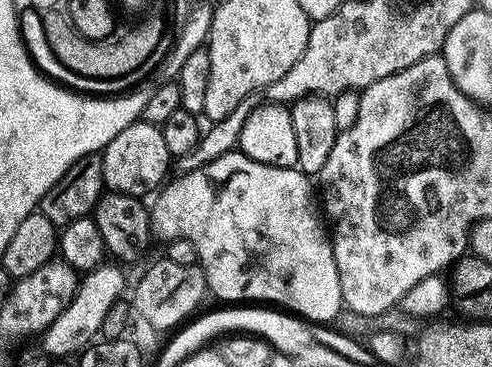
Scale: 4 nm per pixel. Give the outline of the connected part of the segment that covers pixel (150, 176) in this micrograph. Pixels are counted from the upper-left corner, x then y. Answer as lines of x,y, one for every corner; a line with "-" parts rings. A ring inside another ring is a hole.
141,119
124,127
124,131
120,131
120,135
116,135
116,139
112,139
112,143
101,150
101,155
106,189
128,197
142,199
145,193
153,194
167,180
166,172
172,169
172,158
161,128

